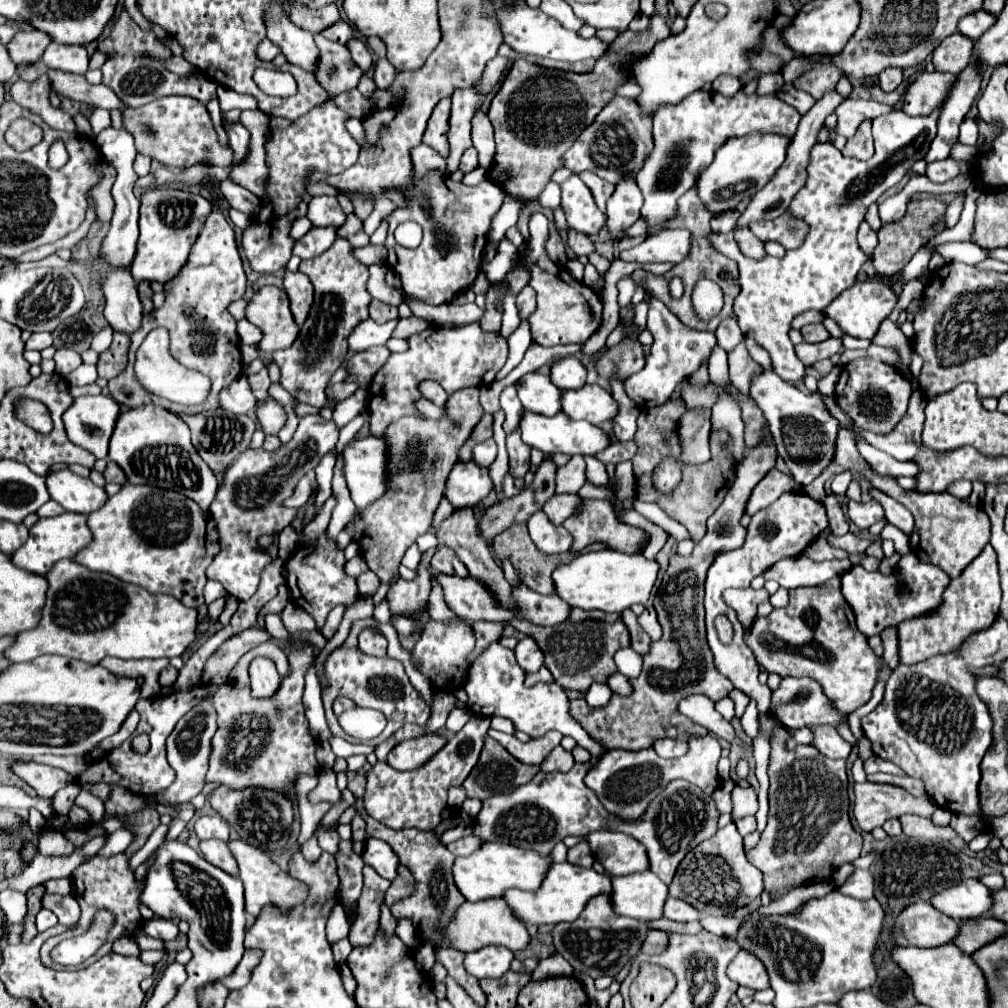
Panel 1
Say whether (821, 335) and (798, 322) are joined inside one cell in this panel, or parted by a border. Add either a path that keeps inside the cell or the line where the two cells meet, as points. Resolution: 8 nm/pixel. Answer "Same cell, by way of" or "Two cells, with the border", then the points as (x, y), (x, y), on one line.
Two cells, with the border (800, 330), (801, 327), (804, 327), (805, 325), (822, 322)

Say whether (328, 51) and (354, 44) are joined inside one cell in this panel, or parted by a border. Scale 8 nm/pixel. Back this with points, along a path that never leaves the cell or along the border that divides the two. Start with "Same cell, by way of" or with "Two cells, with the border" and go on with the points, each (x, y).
Two cells, with the border (346, 45), (347, 49), (349, 49), (350, 51), (351, 57), (353, 58), (354, 64), (357, 64), (364, 72)

